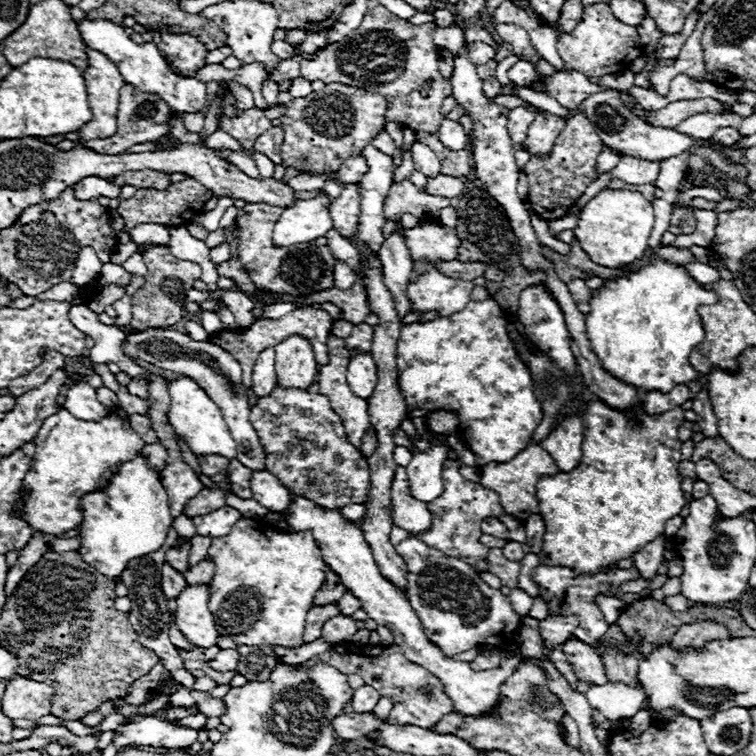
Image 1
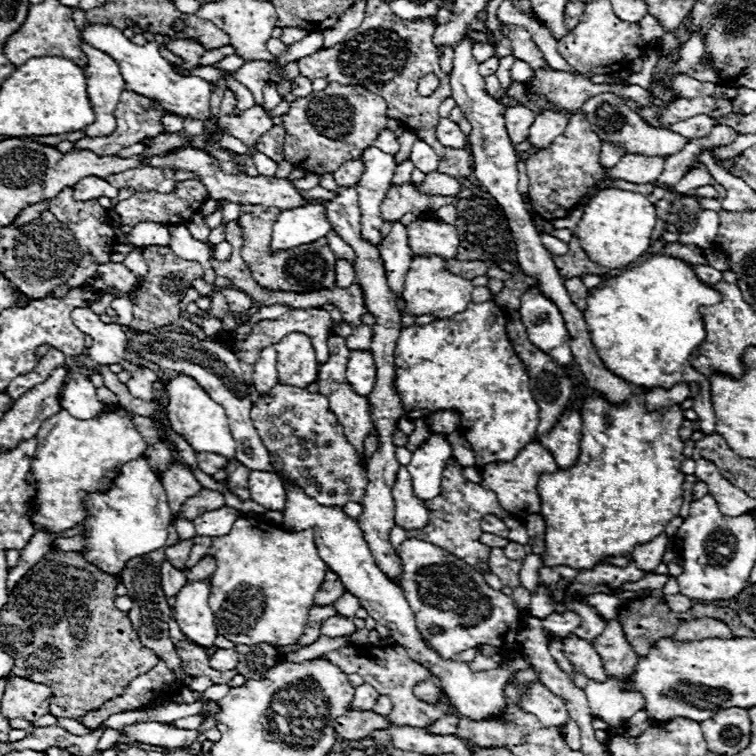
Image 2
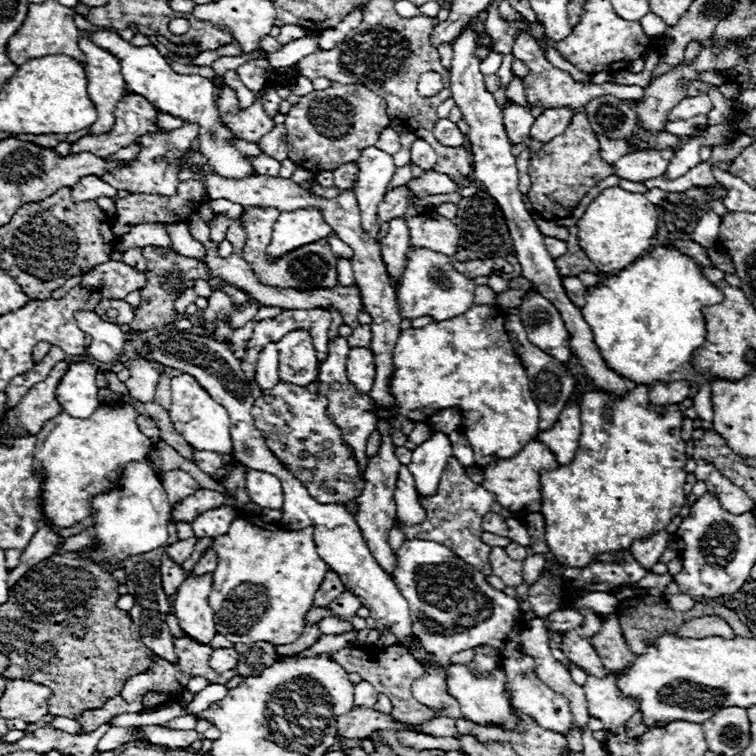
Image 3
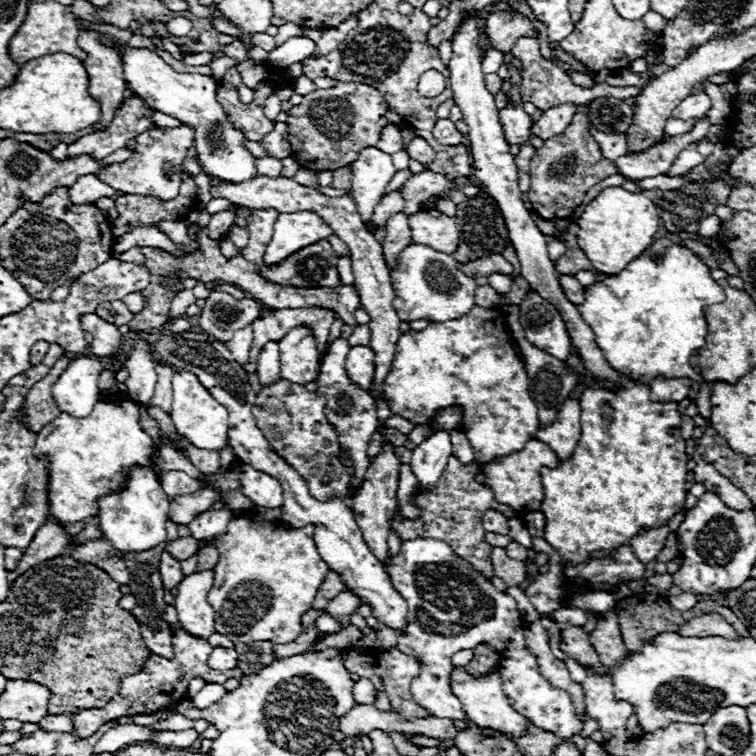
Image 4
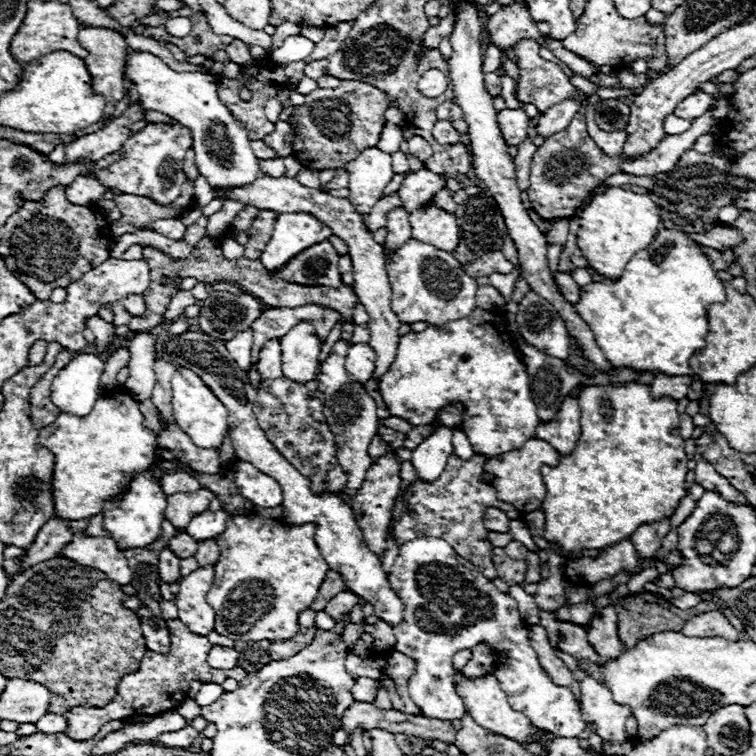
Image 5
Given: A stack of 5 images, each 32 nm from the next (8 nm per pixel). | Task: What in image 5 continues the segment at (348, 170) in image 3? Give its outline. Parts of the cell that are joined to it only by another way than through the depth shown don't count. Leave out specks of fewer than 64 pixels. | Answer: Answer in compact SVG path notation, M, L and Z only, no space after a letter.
M338 168L336 170L336 176L334 180L326 186L328 190L340 190L340 188L348 188L348 172L344 168Z

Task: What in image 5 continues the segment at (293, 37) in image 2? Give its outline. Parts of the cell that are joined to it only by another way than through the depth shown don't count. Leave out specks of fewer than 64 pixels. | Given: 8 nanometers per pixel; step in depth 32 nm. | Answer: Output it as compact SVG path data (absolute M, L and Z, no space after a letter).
M284 22L284 24L276 26L276 34L272 36L272 40L274 40L274 46L272 46L272 48L280 48L282 42L284 42L288 36L296 36L296 34L300 34L300 26L298 26L298 24Z

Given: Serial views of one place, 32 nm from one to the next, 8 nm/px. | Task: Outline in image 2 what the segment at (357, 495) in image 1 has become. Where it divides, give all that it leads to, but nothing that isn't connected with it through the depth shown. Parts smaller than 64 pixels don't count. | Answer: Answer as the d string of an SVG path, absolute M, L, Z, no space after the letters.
M276 384L272 392L260 396L260 414L264 422L254 422L264 446L272 454L272 464L288 480L296 482L306 496L314 498L322 506L346 506L348 502L360 502L366 492L368 476L366 464L360 460L352 444L346 442L344 430L338 418L330 410L328 398L312 394L304 388Z

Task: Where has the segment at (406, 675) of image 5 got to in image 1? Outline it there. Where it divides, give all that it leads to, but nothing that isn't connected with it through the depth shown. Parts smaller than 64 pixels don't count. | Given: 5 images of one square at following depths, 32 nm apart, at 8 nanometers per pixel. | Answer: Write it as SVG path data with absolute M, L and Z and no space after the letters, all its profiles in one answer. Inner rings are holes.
M342 644L334 650L328 650L308 662L304 666L314 666L316 662L326 662L330 666L336 666L340 672L356 672L368 686L376 688L380 696L388 696L394 704L392 708L392 724L414 724L420 728L434 728L448 712L454 710L452 700L444 694L442 682L432 676L428 670L420 668L418 664L412 664L406 660L400 646L356 646L356 644ZM430 686L432 694L420 692L420 688Z

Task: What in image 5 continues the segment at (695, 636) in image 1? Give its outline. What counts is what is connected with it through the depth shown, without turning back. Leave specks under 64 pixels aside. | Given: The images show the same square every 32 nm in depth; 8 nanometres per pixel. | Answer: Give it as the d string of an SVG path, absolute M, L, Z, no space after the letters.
M704 612L692 620L688 620L682 630L684 636L698 636L698 638L708 638L708 636L720 636L724 640L740 640L744 638L726 618L722 612Z

